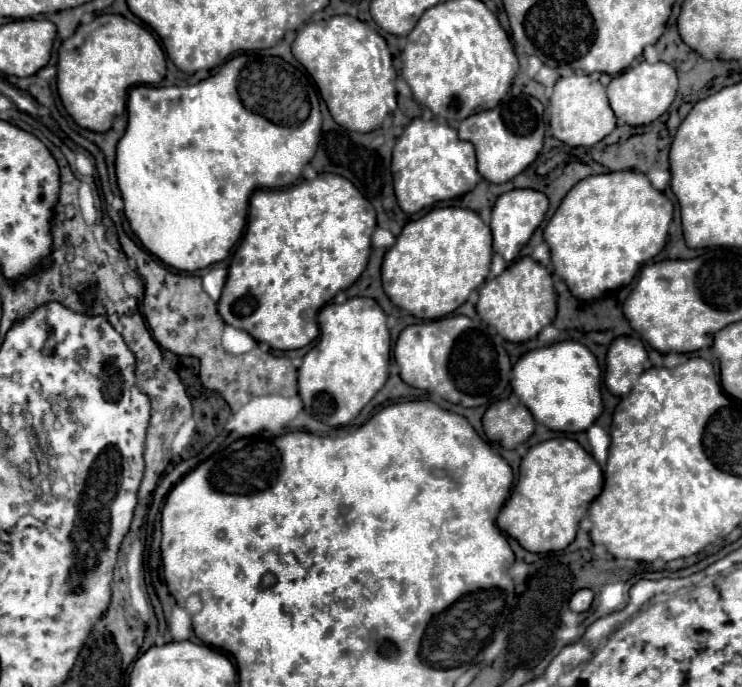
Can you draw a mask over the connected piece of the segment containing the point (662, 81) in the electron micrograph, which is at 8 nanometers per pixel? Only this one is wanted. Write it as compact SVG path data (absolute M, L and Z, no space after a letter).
M639 62L635 68L615 76L607 86L607 98L611 102L617 120L629 126L643 126L657 120L661 114L669 110L675 94L677 94L677 74L665 62L657 64Z

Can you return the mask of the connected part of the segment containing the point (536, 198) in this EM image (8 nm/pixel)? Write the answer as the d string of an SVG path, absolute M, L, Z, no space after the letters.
M531 188L511 190L511 192L505 192L503 196L499 196L493 206L493 214L491 214L493 250L497 254L501 254L507 262L513 262L519 256L521 248L529 242L535 228L543 222L547 208L549 208L549 198L543 192L537 192Z

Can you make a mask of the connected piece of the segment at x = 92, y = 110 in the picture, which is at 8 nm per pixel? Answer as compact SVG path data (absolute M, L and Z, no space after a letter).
M101 14L91 24L79 26L77 32L61 44L57 64L57 90L65 110L81 128L107 132L113 126L113 120L125 112L129 88L137 84L159 84L165 78L165 72L165 54L149 30L119 14Z

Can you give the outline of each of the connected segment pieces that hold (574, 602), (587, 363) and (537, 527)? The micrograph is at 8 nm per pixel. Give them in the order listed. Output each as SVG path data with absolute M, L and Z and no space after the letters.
M579 590L571 596L571 602L569 602L569 608L573 612L585 612L591 608L591 602L593 602L593 592L591 590Z
M565 340L523 354L511 372L513 394L527 406L535 422L555 432L583 432L601 414L601 368L595 356L579 342Z
M571 438L545 440L521 460L519 482L511 498L497 516L497 526L515 538L529 552L555 552L567 548L577 534L581 518L589 504L603 490L603 470L585 448Z

